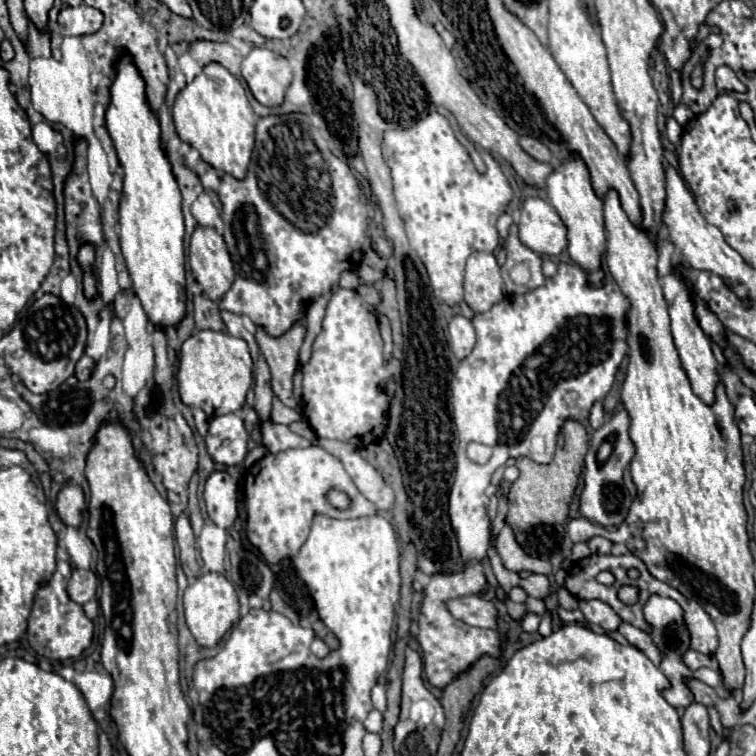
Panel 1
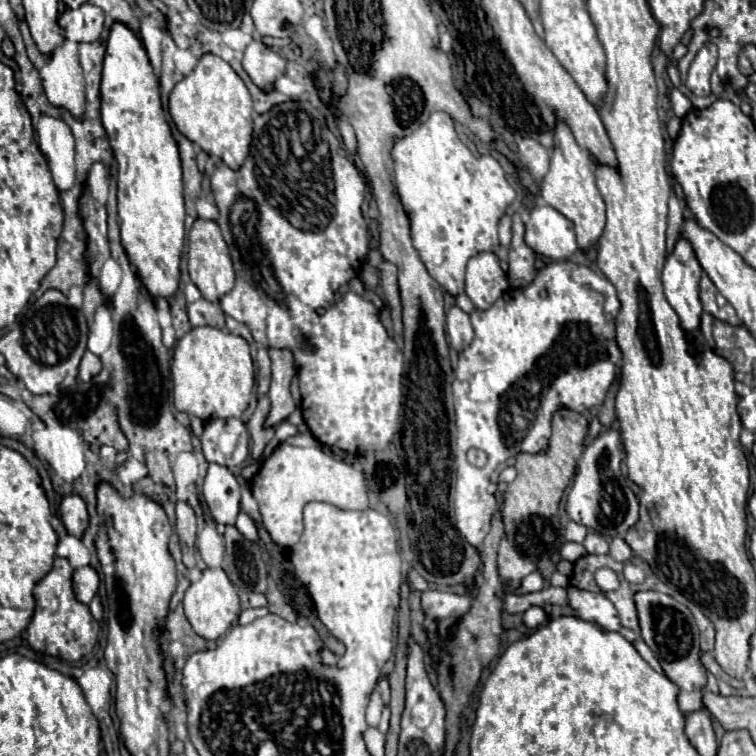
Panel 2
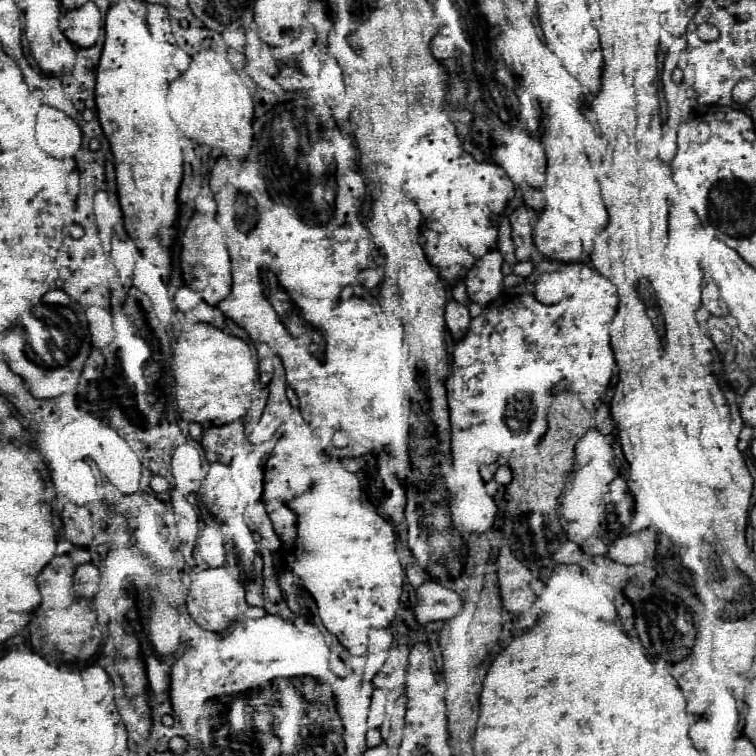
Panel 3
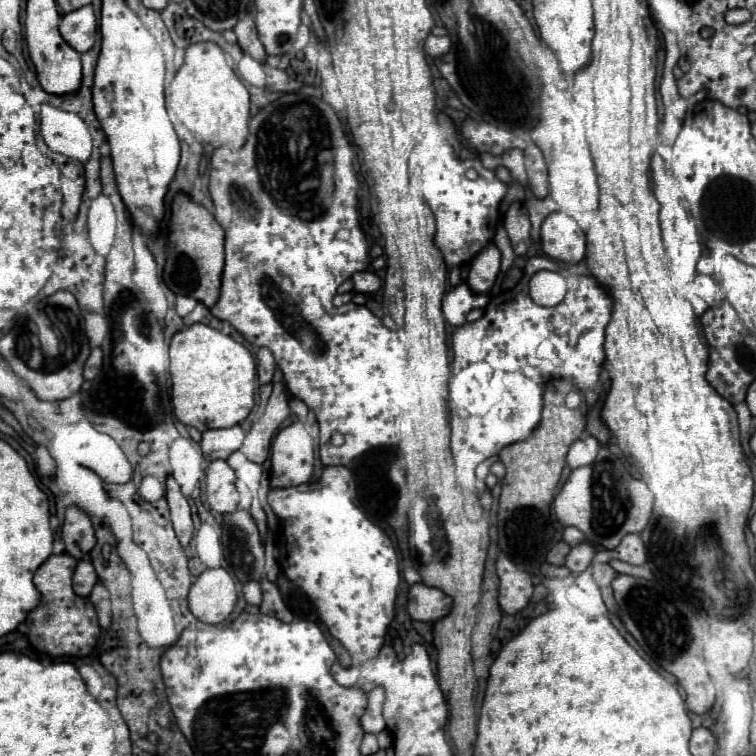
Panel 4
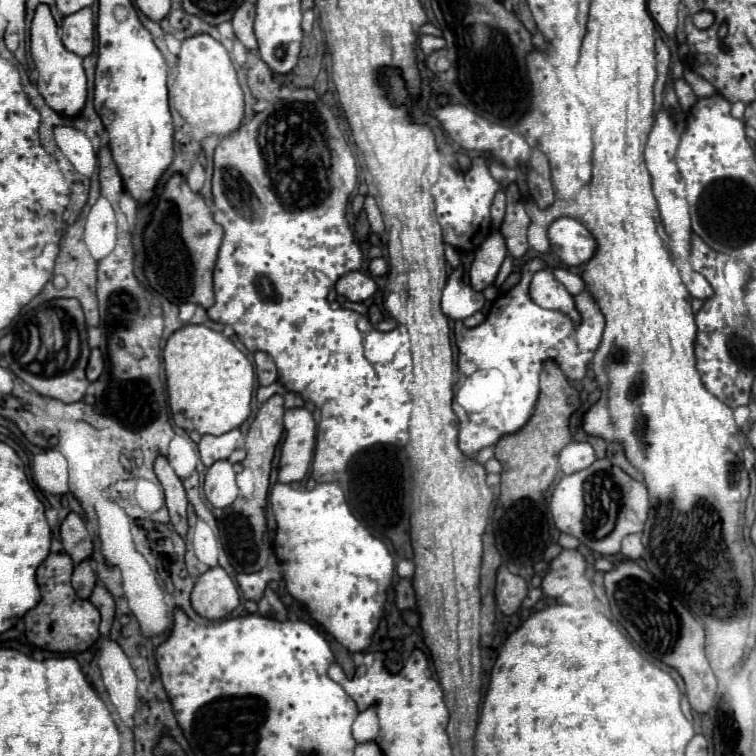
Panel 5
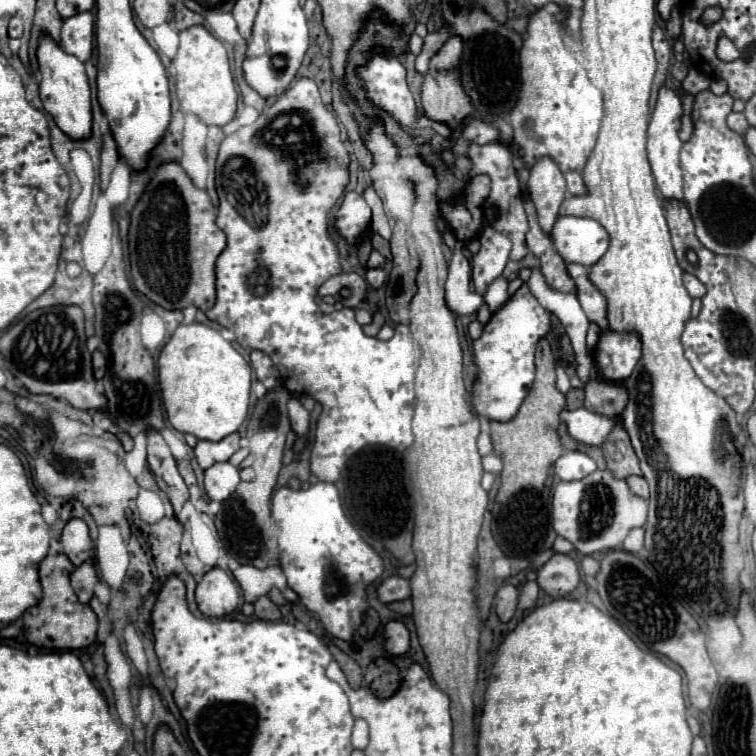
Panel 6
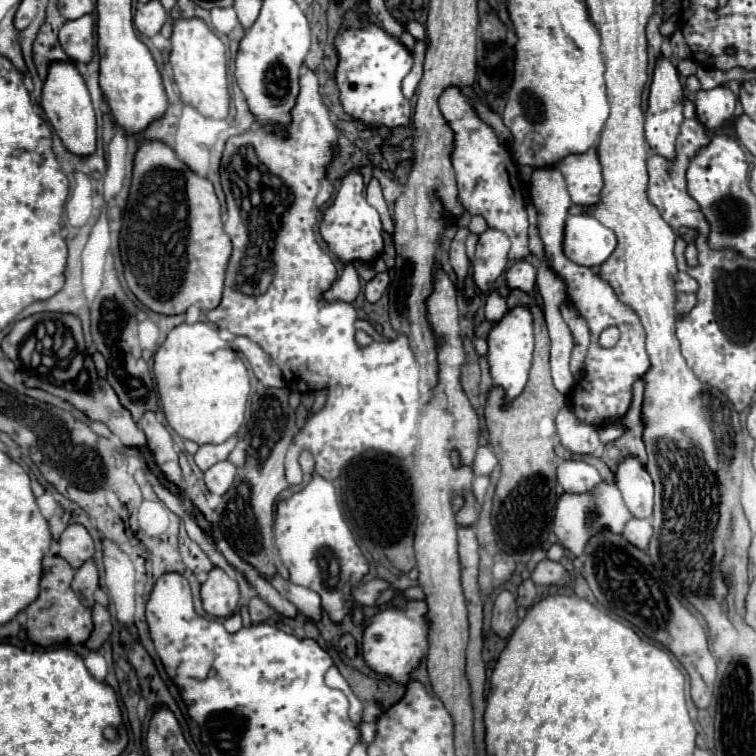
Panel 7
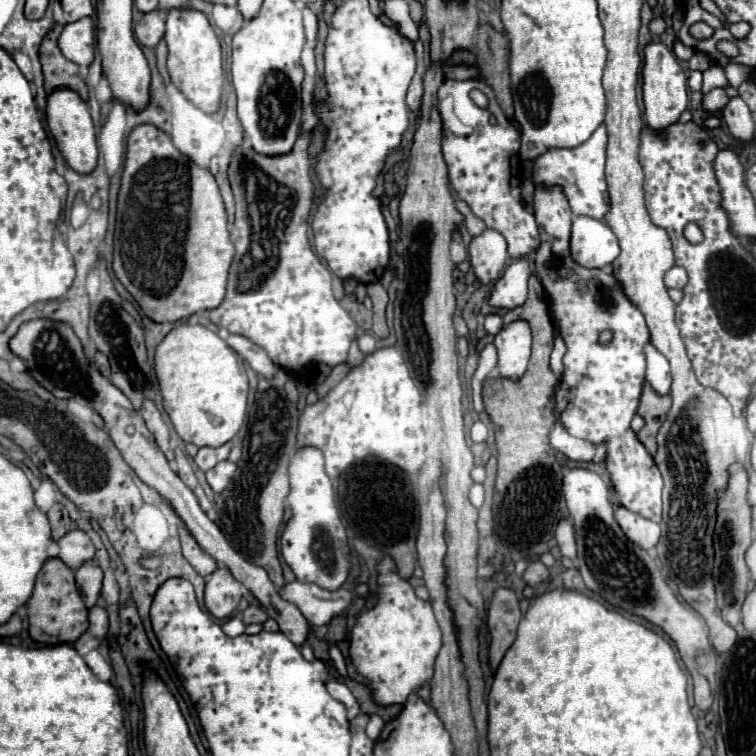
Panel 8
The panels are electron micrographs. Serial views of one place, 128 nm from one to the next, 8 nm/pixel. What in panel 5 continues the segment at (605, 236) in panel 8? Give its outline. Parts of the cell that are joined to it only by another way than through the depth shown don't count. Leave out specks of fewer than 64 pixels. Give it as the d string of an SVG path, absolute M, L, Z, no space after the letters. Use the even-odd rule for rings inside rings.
M558 218L548 230L552 252L566 266L580 266L596 254L596 238L576 218Z

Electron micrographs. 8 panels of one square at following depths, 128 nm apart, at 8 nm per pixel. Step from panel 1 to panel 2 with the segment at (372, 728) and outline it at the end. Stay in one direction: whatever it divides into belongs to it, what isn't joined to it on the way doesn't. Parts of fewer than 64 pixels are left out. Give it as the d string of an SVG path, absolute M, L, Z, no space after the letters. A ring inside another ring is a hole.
M374 690L372 696L370 696L370 704L368 704L368 710L366 710L366 722L368 726L378 726L380 722L380 714L382 714L382 698L380 698L380 692Z

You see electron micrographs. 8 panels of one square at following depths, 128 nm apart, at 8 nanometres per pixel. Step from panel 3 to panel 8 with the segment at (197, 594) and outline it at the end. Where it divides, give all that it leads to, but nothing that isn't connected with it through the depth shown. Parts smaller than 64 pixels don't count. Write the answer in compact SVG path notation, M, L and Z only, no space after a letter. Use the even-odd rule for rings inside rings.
M218 568L206 582L204 602L212 616L230 618L242 598L242 584L230 574L228 568Z

